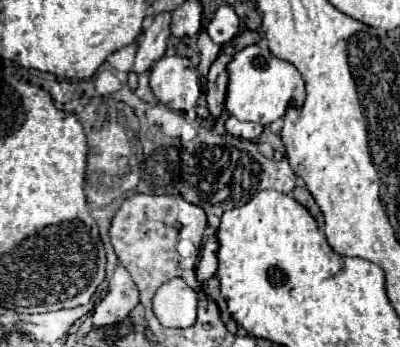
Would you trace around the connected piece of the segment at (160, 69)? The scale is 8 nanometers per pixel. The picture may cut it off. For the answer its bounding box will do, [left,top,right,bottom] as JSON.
[150,55,202,111]

